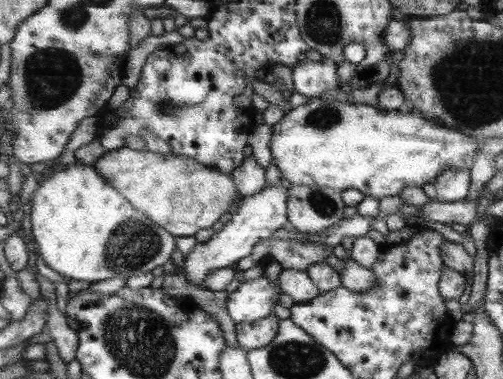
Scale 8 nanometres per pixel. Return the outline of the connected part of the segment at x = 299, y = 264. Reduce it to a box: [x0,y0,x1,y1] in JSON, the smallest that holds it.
[234,237,334,273]

